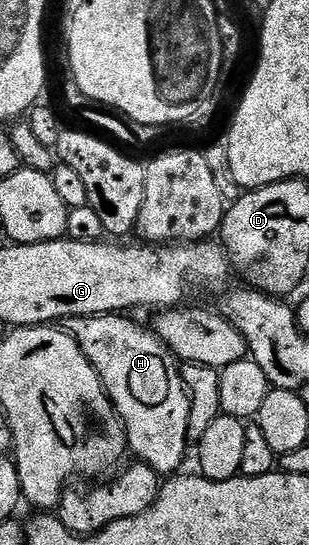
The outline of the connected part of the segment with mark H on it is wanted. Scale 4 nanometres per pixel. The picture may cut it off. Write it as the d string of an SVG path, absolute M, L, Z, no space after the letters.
M125 314L108 316L71 316L64 321L63 327L79 342L83 354L87 354L87 362L95 366L118 416L125 424L125 433L129 439L129 450L138 461L151 466L158 474L173 474L185 460L185 451L190 451L189 419L191 418L191 402L189 392L181 377L181 364L165 343L157 337L156 331L136 324Z

